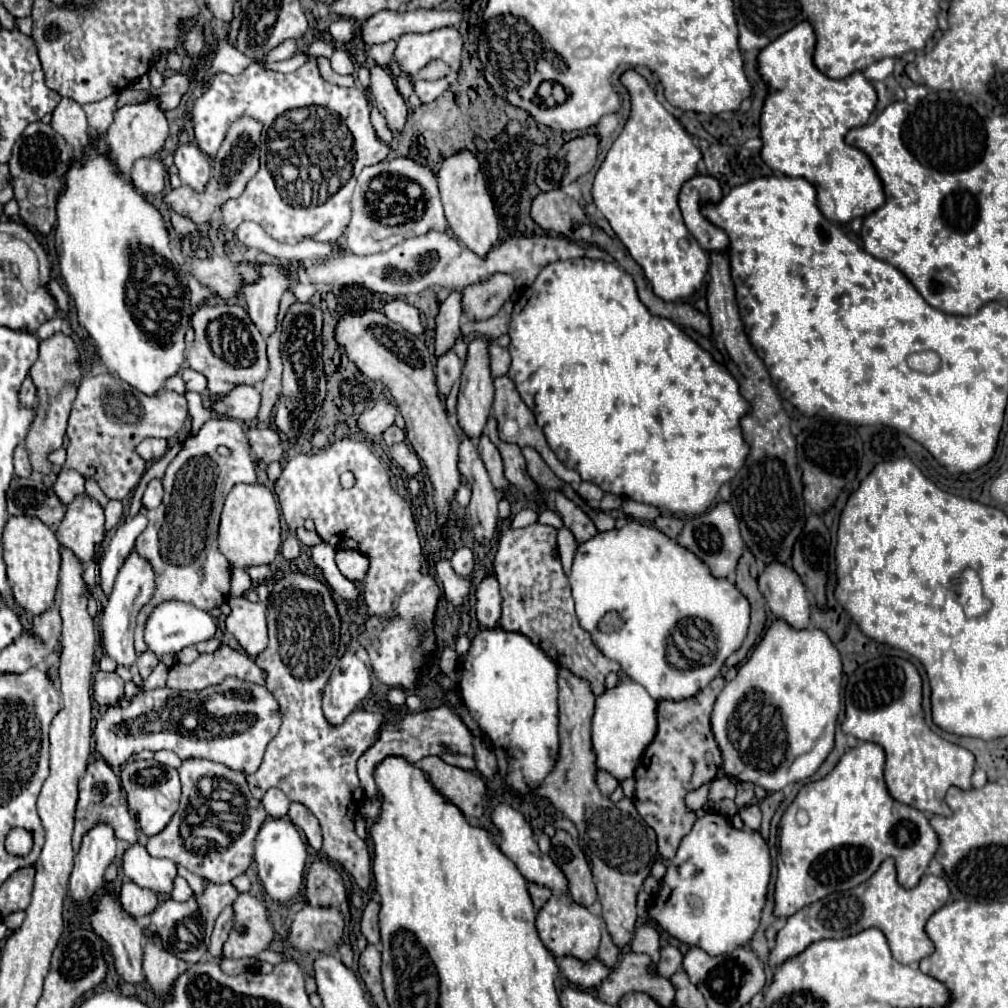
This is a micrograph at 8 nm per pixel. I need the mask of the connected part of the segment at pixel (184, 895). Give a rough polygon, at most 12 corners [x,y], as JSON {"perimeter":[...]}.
{"perimeter":[[181,876],[175,878],[171,898],[183,902],[193,890]]}

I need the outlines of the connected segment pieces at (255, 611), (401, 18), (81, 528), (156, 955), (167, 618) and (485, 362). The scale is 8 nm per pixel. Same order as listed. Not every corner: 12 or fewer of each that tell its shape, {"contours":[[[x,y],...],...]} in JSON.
{"contours":[[[229,598],[227,632],[251,656],[267,648],[267,608]],[[383,10],[361,26],[367,46],[459,26],[455,10]],[[79,494],[59,542],[89,562],[105,536],[103,508]],[[145,942],[143,970],[155,998],[171,1000],[187,964],[165,952]],[[163,602],[147,618],[157,656],[213,638],[215,620],[187,602]],[[469,342],[459,402],[459,428],[481,438],[493,404],[487,342]]]}

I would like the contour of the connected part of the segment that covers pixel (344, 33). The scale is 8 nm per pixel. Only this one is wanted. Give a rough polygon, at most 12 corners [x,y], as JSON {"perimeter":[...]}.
{"perimeter":[[337,18],[329,28],[337,42],[355,38],[355,20]]}

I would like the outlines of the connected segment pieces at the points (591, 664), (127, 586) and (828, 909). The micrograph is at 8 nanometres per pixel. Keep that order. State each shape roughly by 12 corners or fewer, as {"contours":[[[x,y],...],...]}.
{"contours":[[[557,530],[503,532],[499,626],[603,694],[607,660],[579,626]],[[135,552],[103,608],[101,644],[135,666],[135,618],[155,592],[153,568]],[[895,862],[789,916],[771,968],[823,938],[879,928],[891,954],[933,954],[925,924],[949,900],[941,876],[907,890]]]}

